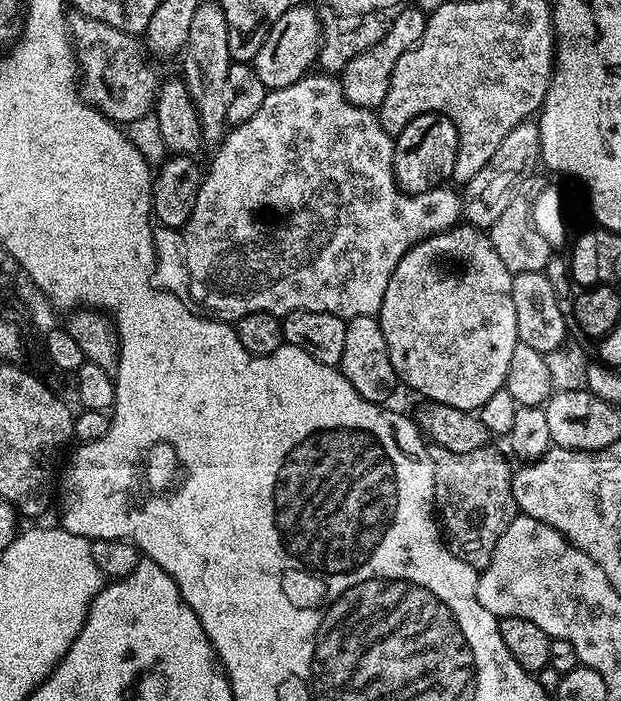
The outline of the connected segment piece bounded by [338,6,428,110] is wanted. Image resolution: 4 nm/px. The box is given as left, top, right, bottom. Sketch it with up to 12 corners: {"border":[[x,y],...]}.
{"border":[[405,6],[390,30],[339,73],[354,106],[379,109],[398,58],[419,44],[425,9]]}

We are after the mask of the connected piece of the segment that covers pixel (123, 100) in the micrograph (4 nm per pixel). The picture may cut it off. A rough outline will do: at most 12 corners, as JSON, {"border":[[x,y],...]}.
{"border":[[76,14],[87,103],[121,126],[153,111],[162,76],[133,33]]}

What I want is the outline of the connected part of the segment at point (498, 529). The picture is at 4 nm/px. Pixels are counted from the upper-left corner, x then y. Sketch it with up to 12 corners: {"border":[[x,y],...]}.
{"border":[[432,444],[434,508],[459,560],[490,566],[518,515],[513,465]]}

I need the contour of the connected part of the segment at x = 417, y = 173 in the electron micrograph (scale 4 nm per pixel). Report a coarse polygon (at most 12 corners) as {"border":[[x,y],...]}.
{"border":[[418,114],[395,133],[392,169],[409,194],[439,188],[458,154],[456,124]]}

